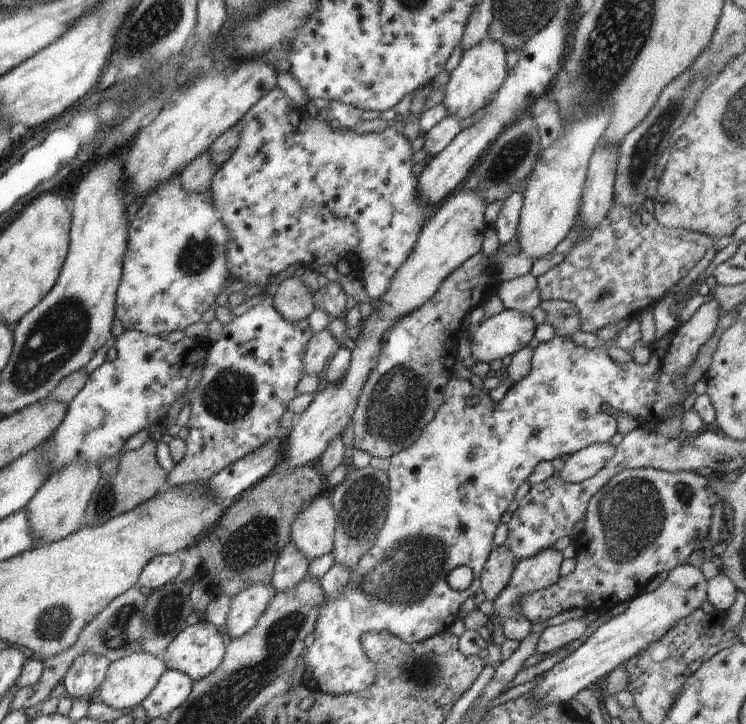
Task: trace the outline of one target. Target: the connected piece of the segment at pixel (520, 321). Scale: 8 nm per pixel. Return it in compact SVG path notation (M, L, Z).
M505 309L500 314L488 318L473 332L472 357L476 362L502 359L509 354L528 347L535 337L537 325L528 313Z

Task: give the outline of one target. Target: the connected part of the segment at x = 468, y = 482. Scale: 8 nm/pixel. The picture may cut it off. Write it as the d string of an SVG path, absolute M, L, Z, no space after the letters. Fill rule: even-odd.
M713 299L710 300L710 302L702 304L688 322L681 322L679 326L671 330L666 336L660 340L653 341L651 345L652 354L650 362L644 364L644 366L636 364L634 361L622 364L621 362L612 360L607 354L605 346L589 350L582 348L582 346L576 346L571 337L554 337L546 343L541 343L538 348L533 350L533 358L531 360L532 370L530 374L528 374L526 378L522 378L520 382L512 384L504 400L498 402L498 404L492 404L489 398L489 392L481 386L480 382L456 378L451 379L444 392L444 402L442 402L440 408L435 411L434 420L422 430L422 434L418 436L418 440L416 440L410 448L402 448L398 454L390 456L390 465L388 470L386 470L389 480L389 494L388 511L386 520L384 520L384 526L382 526L382 530L376 534L376 540L374 540L374 546L370 548L370 552L364 554L364 556L358 560L358 564L354 566L354 570L349 572L350 577L348 578L348 582L346 582L346 586L342 588L342 592L336 594L334 598L324 596L324 604L320 606L318 618L316 618L316 623L313 624L315 640L311 646L304 648L302 652L305 670L302 675L301 684L312 692L317 691L329 693L330 695L361 692L362 690L366 690L366 688L370 688L370 684L374 684L374 680L376 680L376 668L374 668L374 664L366 658L361 647L361 638L364 634L389 632L407 643L416 643L432 638L432 636L437 636L444 632L444 630L449 630L457 619L460 618L460 608L462 604L464 604L464 601L468 600L468 598L475 597L480 591L479 579L484 569L484 564L494 548L492 540L496 528L501 524L502 514L508 511L508 507L516 498L518 488L520 488L525 481L530 479L534 468L540 464L540 462L551 462L555 458L564 456L564 454L576 454L576 452L579 452L582 448L587 448L594 444L610 443L613 436L618 432L616 421L618 415L631 416L639 424L649 424L655 427L658 426L664 418L668 418L668 416L672 416L672 414L676 414L676 412L682 413L684 401L688 397L686 387L688 371L690 367L692 367L692 364L694 364L702 346L712 338L718 325L719 315L720 309L716 300ZM472 396L478 396L480 398L480 402L476 404L476 406L468 406L468 404L466 404L468 398L472 398ZM460 566L470 568L470 570L474 572L474 580L472 580L472 584L470 584L466 590L454 592L454 590L446 584L446 578L448 578L448 574L450 574L454 568Z

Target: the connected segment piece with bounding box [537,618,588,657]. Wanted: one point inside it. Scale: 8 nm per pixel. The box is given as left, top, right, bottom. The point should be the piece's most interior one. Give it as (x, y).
(554, 638)

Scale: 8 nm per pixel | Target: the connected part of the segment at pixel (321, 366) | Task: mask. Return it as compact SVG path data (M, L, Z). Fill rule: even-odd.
M327 327L314 333L304 356L304 375L323 375L329 361L342 347L342 342L337 340Z

